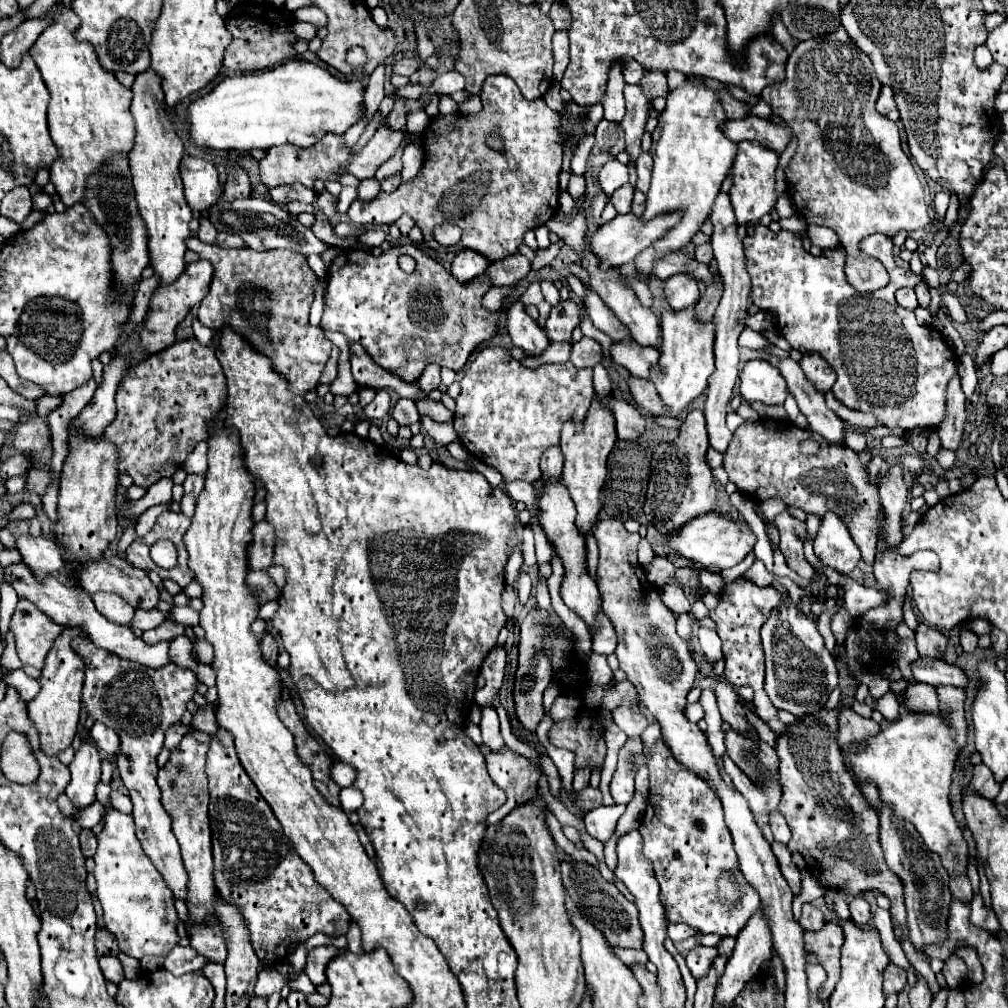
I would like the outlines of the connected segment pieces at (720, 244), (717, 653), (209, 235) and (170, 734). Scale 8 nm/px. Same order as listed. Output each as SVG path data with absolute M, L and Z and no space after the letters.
M718 194L718 198L714 200L712 212L710 212L710 222L714 226L714 232L710 236L710 244L714 248L714 258L718 260L718 270L724 282L724 294L722 300L716 308L714 314L714 326L716 326L716 344L714 344L714 356L716 356L716 370L710 376L708 382L708 396L706 396L706 406L704 406L704 414L706 414L706 430L708 430L708 442L714 450L718 452L726 452L732 432L726 428L726 410L728 410L728 402L732 398L732 388L736 384L738 378L738 336L740 332L746 328L740 320L746 316L746 306L748 306L748 298L750 298L750 276L746 274L746 264L744 264L744 254L742 254L742 242L738 240L738 224L734 218L734 210L730 204L730 196L728 194Z
M700 626L697 636L701 650L712 663L723 658L722 641L715 630Z
M202 216L198 222L200 222L200 228L198 228L198 238L200 238L202 242L208 242L208 244L212 244L218 232L214 230L214 226L210 224L210 220L208 220L206 216Z
M178 722L178 724L170 726L170 730L166 730L164 746L166 746L166 748L170 748L170 750L174 750L174 748L178 746L178 742L182 740L182 736L184 736L184 734L188 734L188 732L192 732L192 730L194 730L192 726L184 726L182 722Z

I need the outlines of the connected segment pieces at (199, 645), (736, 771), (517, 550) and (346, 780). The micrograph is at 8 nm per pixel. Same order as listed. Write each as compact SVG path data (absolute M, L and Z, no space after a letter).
M196 640L196 652L198 652L200 662L210 666L210 662L214 660L214 650L212 650L212 646L206 640Z
M724 756L724 766L726 766L726 772L730 774L730 778L734 780L734 786L738 788L738 792L748 800L748 806L754 814L754 820L758 822L758 828L762 830L766 842L774 842L774 836L770 832L770 826L768 826L768 814L766 814L766 796L750 782L750 778L746 778L746 774L742 774L742 770L730 760L730 756Z
M516 546L513 549L511 556L507 562L505 568L505 579L508 584L511 586L516 585L516 582L519 578L520 567L523 563L523 555L520 546Z
M336 760L334 766L332 766L332 778L334 778L334 782L338 786L346 788L346 786L350 786L350 782L356 780L356 768L350 766L350 764L344 764L344 762Z

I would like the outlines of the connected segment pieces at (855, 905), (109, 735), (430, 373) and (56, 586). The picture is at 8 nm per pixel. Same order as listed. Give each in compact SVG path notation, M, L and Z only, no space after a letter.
M856 896L856 898L850 900L850 914L852 914L852 920L858 926L866 926L870 922L870 918L872 918L870 904L862 896Z
M96 722L90 730L92 738L94 738L94 744L98 746L98 750L108 756L108 758L114 758L114 754L118 752L120 748L120 742L118 742L118 734L114 734L114 730L110 730L108 726L104 726L102 722Z
M430 364L426 370L424 370L424 374L418 378L418 388L422 390L422 394L430 394L432 390L436 390L438 386L440 386L440 366L436 366L436 364Z
M24 562L20 564L10 564L4 568L4 582L8 582L18 598L26 598L30 600L34 606L38 606L38 610L42 610L48 618L52 618L54 622L58 624L68 624L68 626L80 626L84 628L84 632L92 638L92 642L102 648L102 650L108 650L120 658L126 658L126 660L132 660L132 662L138 662L138 664L144 664L144 666L150 666L152 670L160 670L162 666L170 664L170 654L168 654L168 648L170 648L170 642L158 642L154 646L142 642L142 638L136 638L134 632L128 628L128 626L120 626L116 622L110 622L108 618L104 618L96 608L94 608L94 602L90 598L90 594L86 590L78 590L78 588L72 588L72 586L64 586L60 584L54 576L46 576L44 580L38 580L34 578L32 570L26 568Z

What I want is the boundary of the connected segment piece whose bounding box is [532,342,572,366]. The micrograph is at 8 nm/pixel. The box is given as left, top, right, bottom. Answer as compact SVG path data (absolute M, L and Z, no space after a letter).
M572 342L550 344L550 348L540 358L532 358L532 364L542 366L546 362L566 362L566 360L570 360L570 350L572 350Z

